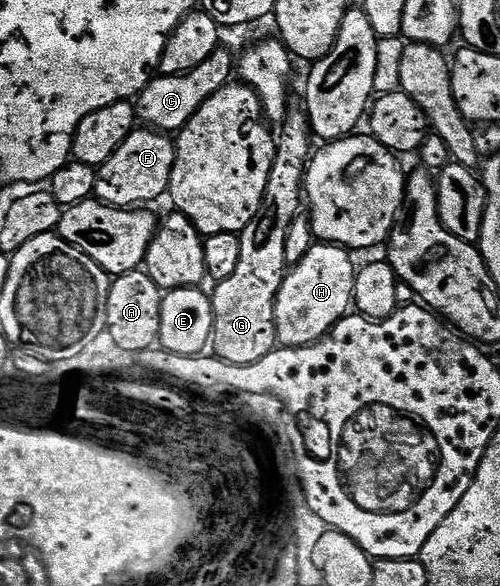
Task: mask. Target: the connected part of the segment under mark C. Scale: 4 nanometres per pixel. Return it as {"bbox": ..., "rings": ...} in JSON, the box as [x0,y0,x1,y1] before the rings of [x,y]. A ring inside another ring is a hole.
{"bbox":[136,47,235,135],"rings":[[[219,47],[216,51],[212,51],[212,55],[208,55],[208,59],[204,59],[204,63],[200,63],[200,67],[192,67],[192,71],[171,77],[155,76],[136,98],[137,120],[143,126],[155,131],[161,131],[167,135],[177,134],[179,129],[190,122],[192,115],[200,111],[200,107],[206,100],[216,95],[216,91],[231,84],[235,69],[235,54],[230,54],[226,47]]]}

